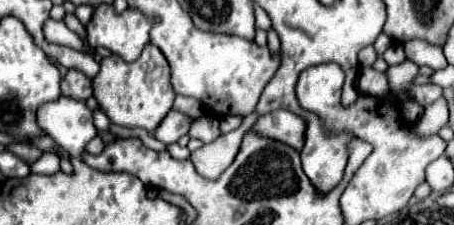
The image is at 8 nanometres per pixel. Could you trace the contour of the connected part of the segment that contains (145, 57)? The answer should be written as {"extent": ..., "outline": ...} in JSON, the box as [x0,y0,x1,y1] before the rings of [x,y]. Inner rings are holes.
{"extent":[92,44,174,132],"outline":[[[146,44],[134,62],[126,62],[118,54],[104,58],[100,62],[100,72],[92,78],[92,88],[102,112],[110,118],[112,124],[124,128],[144,128],[148,132],[154,132],[174,102],[170,66],[166,64],[160,48],[154,44]]]}

